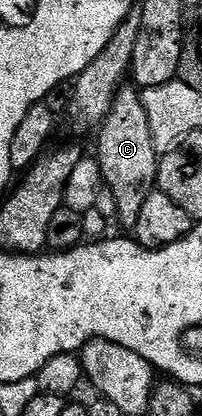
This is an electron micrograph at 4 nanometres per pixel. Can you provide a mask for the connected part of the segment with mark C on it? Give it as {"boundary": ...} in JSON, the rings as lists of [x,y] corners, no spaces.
{"boundary":[[[125,87],[118,91],[104,124],[99,126],[99,133],[98,160],[104,176],[104,185],[110,191],[110,195],[114,195],[115,220],[121,221],[128,231],[135,230],[138,214],[146,203],[146,195],[150,195],[157,188],[156,173],[160,169],[160,157],[152,142],[150,119],[146,119],[144,114],[144,103],[139,88]]]}

